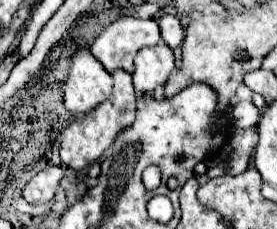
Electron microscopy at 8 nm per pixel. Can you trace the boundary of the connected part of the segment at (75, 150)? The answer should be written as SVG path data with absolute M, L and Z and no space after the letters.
M116 71L114 75L114 91L110 95L110 99L106 99L104 103L100 103L92 113L78 117L70 127L64 129L62 133L62 149L60 149L60 159L62 165L80 171L84 167L88 167L90 163L94 163L96 159L100 159L104 155L104 151L114 143L114 139L128 127L134 123L134 115L136 115L136 93L132 87L132 77L124 71Z

